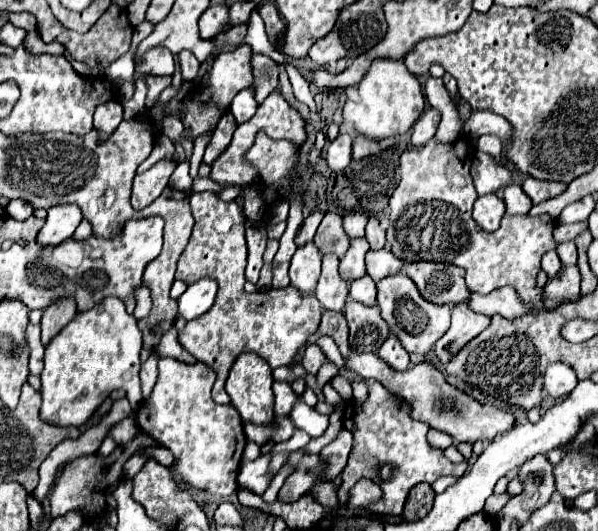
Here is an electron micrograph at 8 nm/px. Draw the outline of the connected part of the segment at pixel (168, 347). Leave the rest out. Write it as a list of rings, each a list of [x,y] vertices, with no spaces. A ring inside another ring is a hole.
[[[172,327],[170,331],[166,331],[166,335],[162,335],[162,341],[160,345],[156,347],[156,353],[160,357],[174,357],[178,361],[184,361],[184,363],[196,363],[196,359],[186,353],[184,349],[180,349],[180,341],[178,341],[178,331]]]

